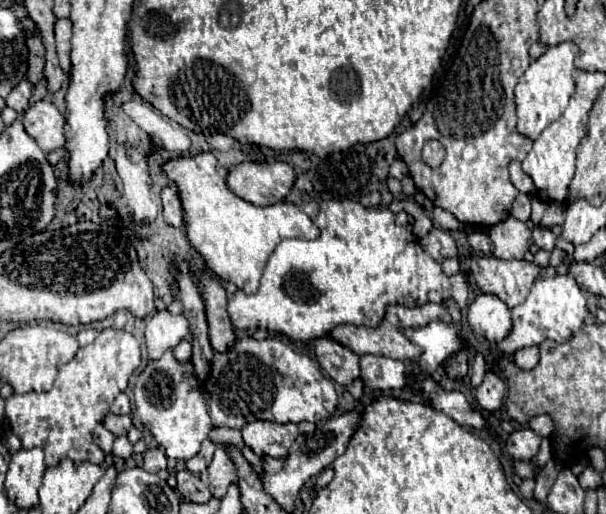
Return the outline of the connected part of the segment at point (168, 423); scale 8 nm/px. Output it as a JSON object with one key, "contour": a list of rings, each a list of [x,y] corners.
{"contour":[[[167,351],[161,359],[149,363],[135,383],[135,407],[139,419],[157,439],[167,457],[179,461],[187,461],[197,455],[201,443],[207,439],[207,433],[213,429],[209,413],[205,411],[205,399],[201,391],[193,389],[187,377],[189,371],[193,371],[191,363],[185,367],[185,363],[173,359],[171,351]]]}

